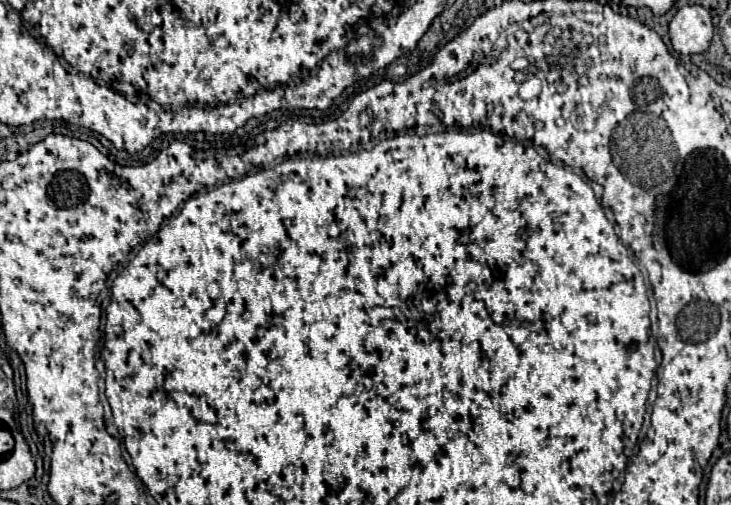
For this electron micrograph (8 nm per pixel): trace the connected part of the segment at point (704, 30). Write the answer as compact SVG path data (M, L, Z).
M684 6L670 22L672 48L678 54L702 54L708 50L714 34L712 16L702 6Z

